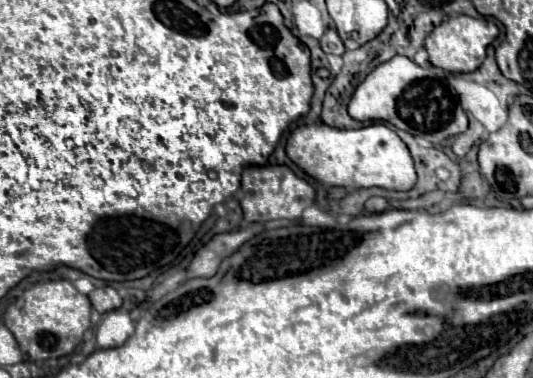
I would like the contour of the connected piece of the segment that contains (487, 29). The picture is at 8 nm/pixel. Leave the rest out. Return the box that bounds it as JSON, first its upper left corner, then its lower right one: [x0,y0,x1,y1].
[424,16,498,72]

